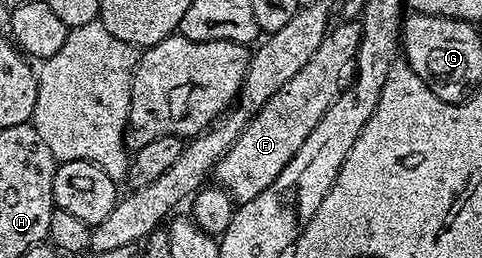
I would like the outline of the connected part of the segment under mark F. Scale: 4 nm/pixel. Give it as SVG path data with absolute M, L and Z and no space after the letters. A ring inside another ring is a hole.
M345 19L342 25L334 24L319 43L319 51L311 55L310 61L263 103L263 107L243 127L239 139L219 159L212 176L217 177L216 184L224 189L234 202L250 201L259 195L259 191L267 191L271 183L275 183L275 175L291 163L295 151L303 147L303 139L315 131L315 123L323 119L327 107L339 99L339 95L353 81L355 62L359 43L361 42L361 23L357 19Z

